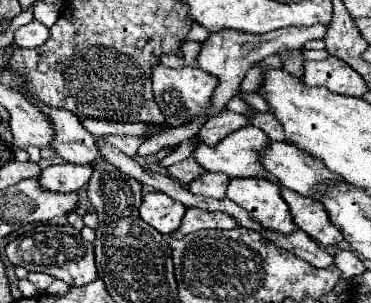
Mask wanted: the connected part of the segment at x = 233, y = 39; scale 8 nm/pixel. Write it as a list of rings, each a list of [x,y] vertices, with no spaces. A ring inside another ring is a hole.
[[[313,25],[313,27],[289,27],[289,29],[281,29],[281,31],[269,31],[265,35],[245,35],[241,31],[217,31],[213,35],[209,35],[203,43],[201,43],[201,53],[197,57],[199,67],[211,75],[215,75],[219,79],[219,87],[215,89],[213,95],[213,107],[209,109],[209,117],[217,115],[221,109],[225,109],[225,103],[237,93],[241,79],[245,77],[245,73],[251,69],[253,63],[257,63],[259,59],[265,59],[273,53],[283,53],[285,49],[303,49],[303,45],[311,39],[323,39],[325,37],[325,25]]]

